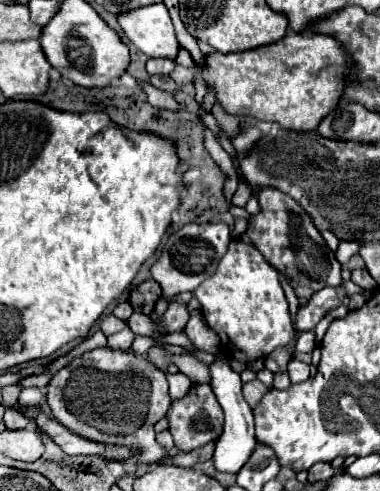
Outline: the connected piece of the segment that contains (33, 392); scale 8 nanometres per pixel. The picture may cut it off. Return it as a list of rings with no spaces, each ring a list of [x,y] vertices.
[[[26,387],[22,389],[20,397],[18,397],[18,403],[24,403],[24,405],[40,405],[44,399],[42,391],[38,387]]]

